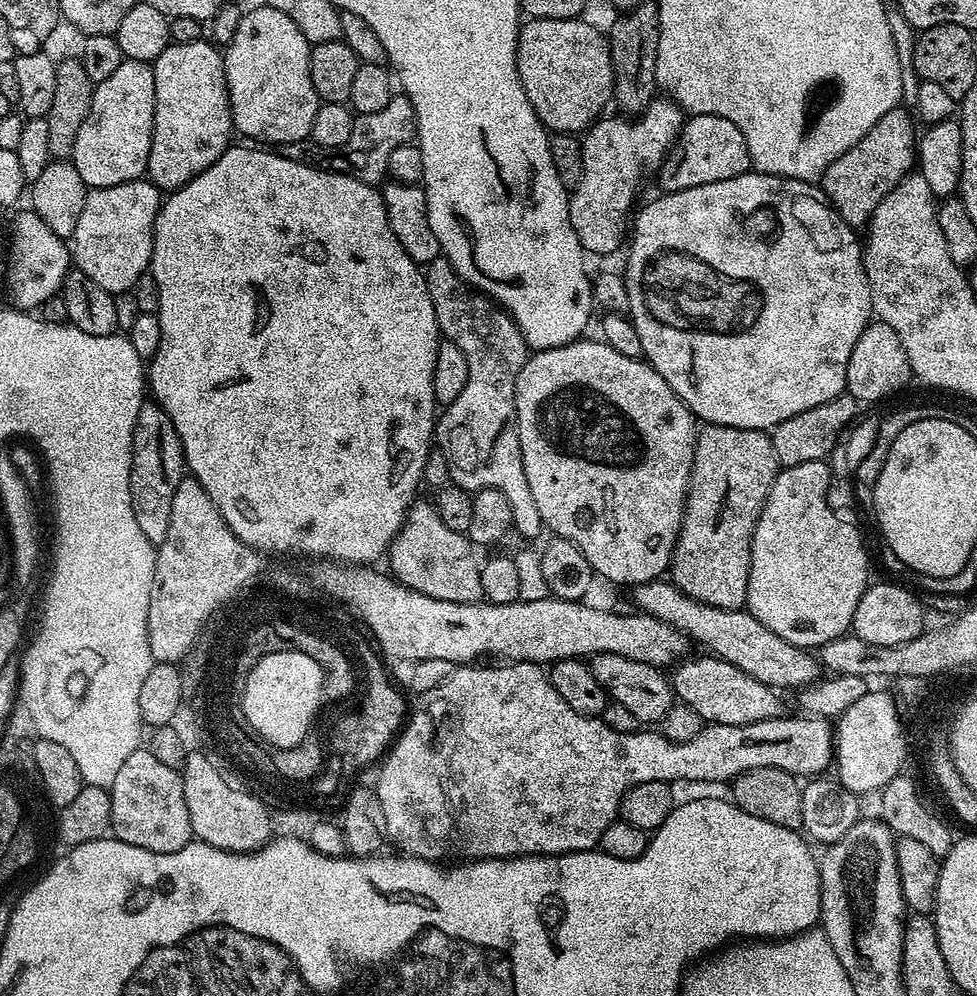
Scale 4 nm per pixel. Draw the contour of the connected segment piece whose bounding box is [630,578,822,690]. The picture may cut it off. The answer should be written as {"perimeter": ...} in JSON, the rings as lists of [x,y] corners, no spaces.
{"perimeter":[[[664,578],[651,580],[648,584],[635,585],[631,589],[631,592],[631,599],[643,615],[653,616],[670,626],[674,626],[683,636],[688,637],[691,641],[696,643],[697,640],[698,643],[705,644],[708,647],[705,649],[711,655],[719,656],[721,660],[738,666],[738,670],[750,674],[750,678],[767,684],[769,688],[777,690],[793,688],[793,690],[799,690],[815,685],[821,679],[820,672],[822,673],[822,665],[811,651],[799,648],[796,644],[786,642],[786,638],[778,638],[778,634],[774,634],[766,626],[762,626],[762,622],[758,622],[758,618],[754,618],[751,612],[747,610],[715,608],[709,604],[703,604],[694,598],[690,598],[685,592],[678,590],[675,584]]]}

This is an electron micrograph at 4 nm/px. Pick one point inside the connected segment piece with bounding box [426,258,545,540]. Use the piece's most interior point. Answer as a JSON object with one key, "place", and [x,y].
{"place":[477,433]}

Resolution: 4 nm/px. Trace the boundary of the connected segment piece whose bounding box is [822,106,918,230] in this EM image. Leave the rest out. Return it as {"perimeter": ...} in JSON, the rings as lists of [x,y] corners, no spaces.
{"perimeter":[[[897,106],[893,112],[887,112],[882,118],[878,118],[878,122],[874,122],[871,130],[854,147],[846,150],[846,154],[842,154],[842,158],[835,160],[825,170],[822,177],[823,199],[831,205],[835,215],[839,216],[849,229],[863,229],[872,219],[878,202],[882,202],[882,198],[886,198],[886,194],[890,194],[890,190],[894,190],[894,186],[898,186],[898,182],[902,182],[902,178],[913,171],[914,161],[918,156],[918,128],[912,125],[913,117],[909,116],[903,112],[903,107],[900,106]]]}

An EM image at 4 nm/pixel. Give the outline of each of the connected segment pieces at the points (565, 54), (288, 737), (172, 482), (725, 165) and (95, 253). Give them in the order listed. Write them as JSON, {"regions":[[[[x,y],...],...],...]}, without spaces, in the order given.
{"regions":[[[[542,16],[521,23],[516,47],[516,69],[522,82],[522,90],[526,98],[530,98],[530,106],[534,106],[534,114],[538,114],[549,133],[583,133],[601,119],[603,112],[600,111],[608,103],[613,103],[614,62],[610,54],[608,36],[600,33],[594,25],[587,24],[584,18],[559,20]]],[[[298,651],[270,653],[256,662],[246,678],[244,714],[265,745],[293,748],[313,731],[312,719],[322,708],[323,696],[324,674],[312,658]]],[[[145,402],[138,410],[138,422],[132,435],[132,465],[130,466],[130,494],[134,506],[134,518],[138,518],[138,527],[153,546],[158,546],[166,538],[166,530],[170,530],[170,502],[174,498],[174,490],[185,475],[186,465],[184,451],[180,445],[178,434],[174,430],[174,422],[155,402]]],[[[714,114],[689,115],[676,138],[675,144],[666,153],[659,169],[661,189],[664,192],[686,192],[694,186],[720,184],[726,178],[743,176],[752,168],[750,150],[746,150],[746,138],[734,122],[718,118]]],[[[147,178],[89,190],[86,202],[82,202],[82,214],[78,214],[78,226],[74,226],[70,237],[75,267],[98,282],[102,290],[113,294],[131,292],[138,278],[149,271],[152,235],[161,203],[161,189]]]]}

